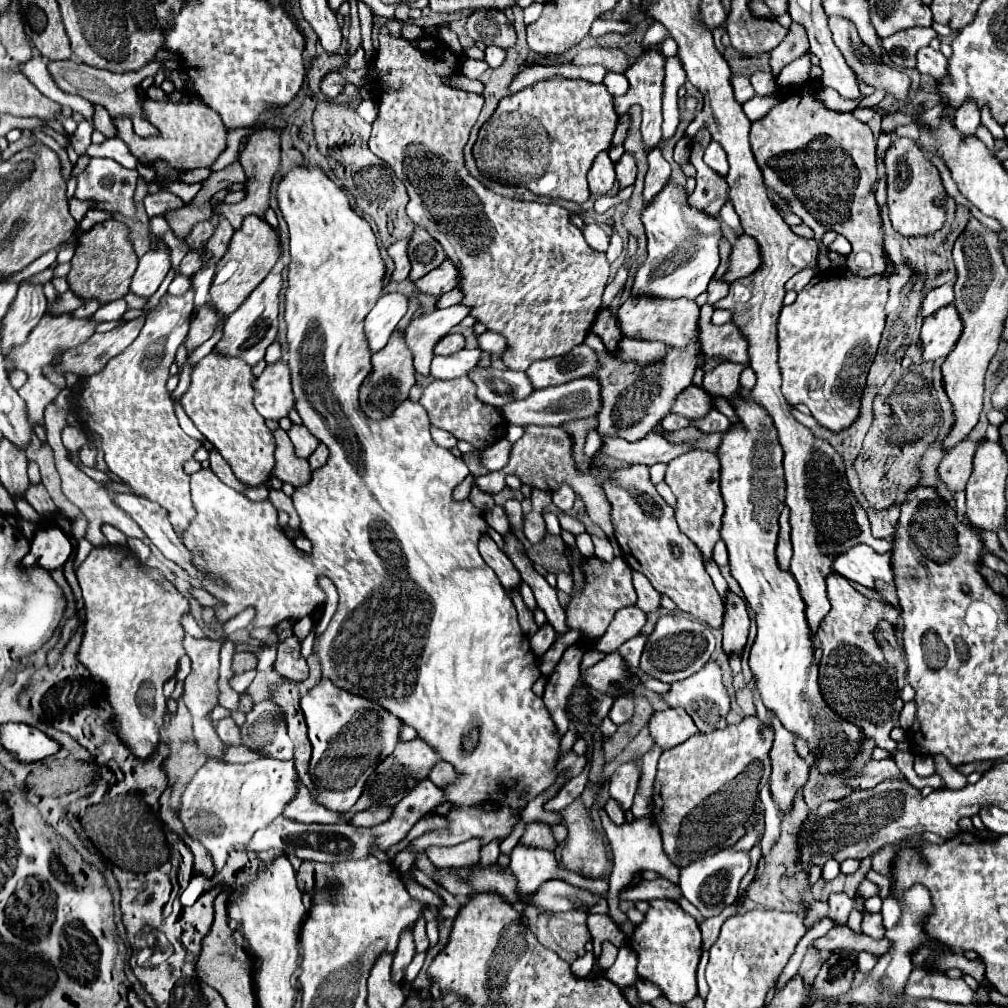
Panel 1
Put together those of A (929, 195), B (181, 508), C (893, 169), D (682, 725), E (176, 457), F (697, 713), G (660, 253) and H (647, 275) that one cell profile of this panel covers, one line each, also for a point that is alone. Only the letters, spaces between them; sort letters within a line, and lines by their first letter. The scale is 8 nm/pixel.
A C
B E
D
F
G H

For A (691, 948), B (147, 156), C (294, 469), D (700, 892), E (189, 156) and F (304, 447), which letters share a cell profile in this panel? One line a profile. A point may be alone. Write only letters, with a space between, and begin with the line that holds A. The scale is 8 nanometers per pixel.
A
B E
C
D
F

